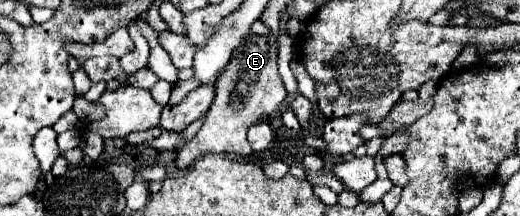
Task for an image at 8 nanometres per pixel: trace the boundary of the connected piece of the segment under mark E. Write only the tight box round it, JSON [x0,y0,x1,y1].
[175,20,287,170]

